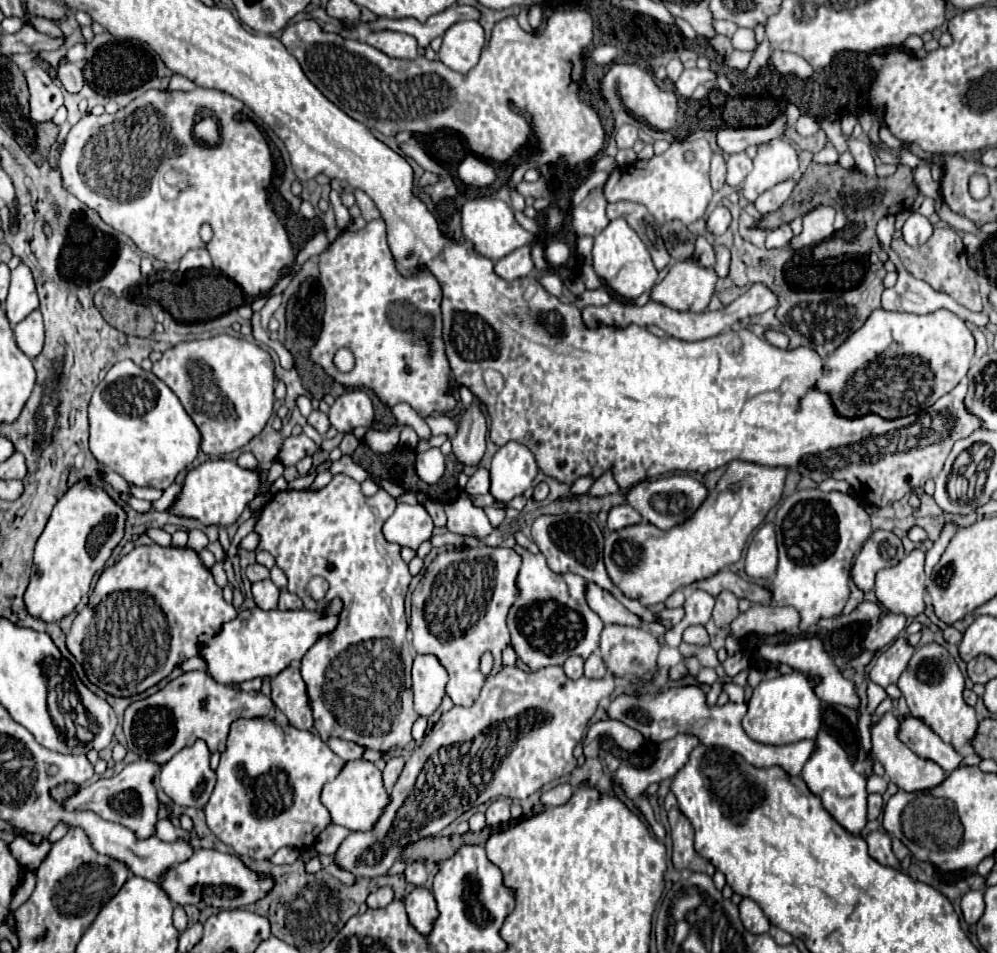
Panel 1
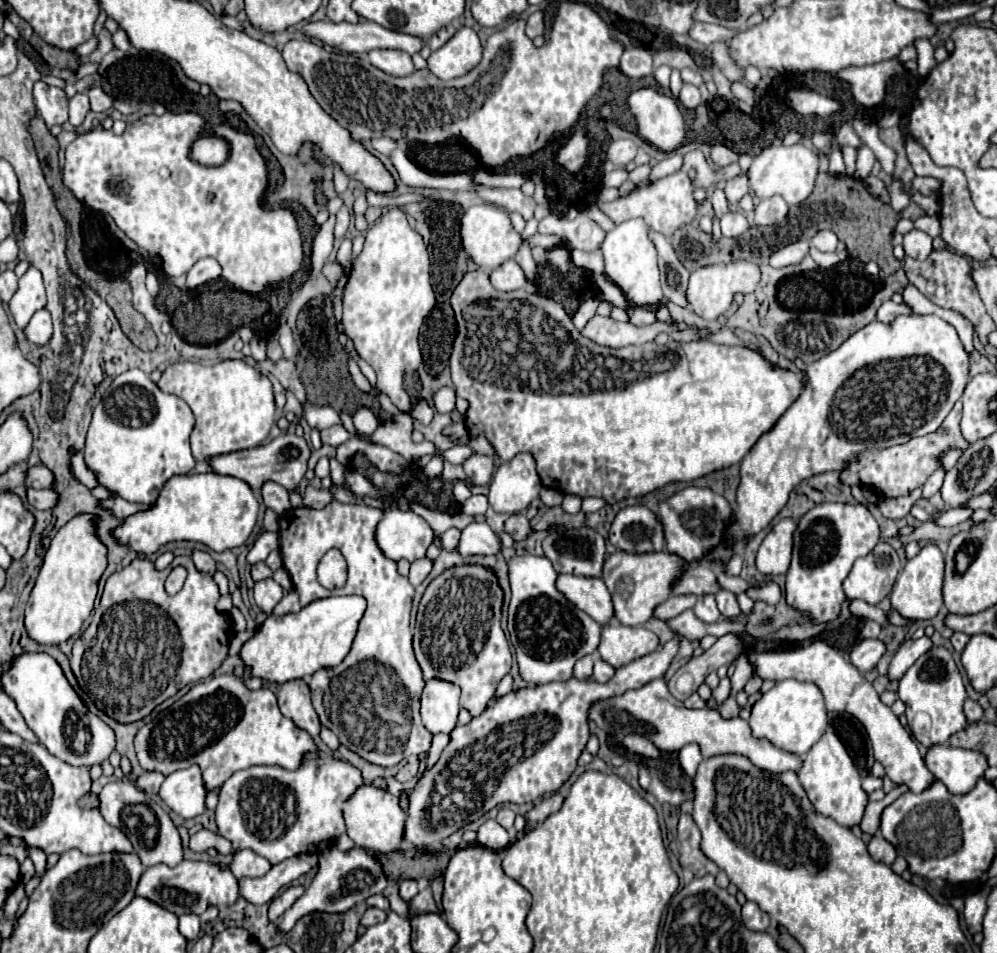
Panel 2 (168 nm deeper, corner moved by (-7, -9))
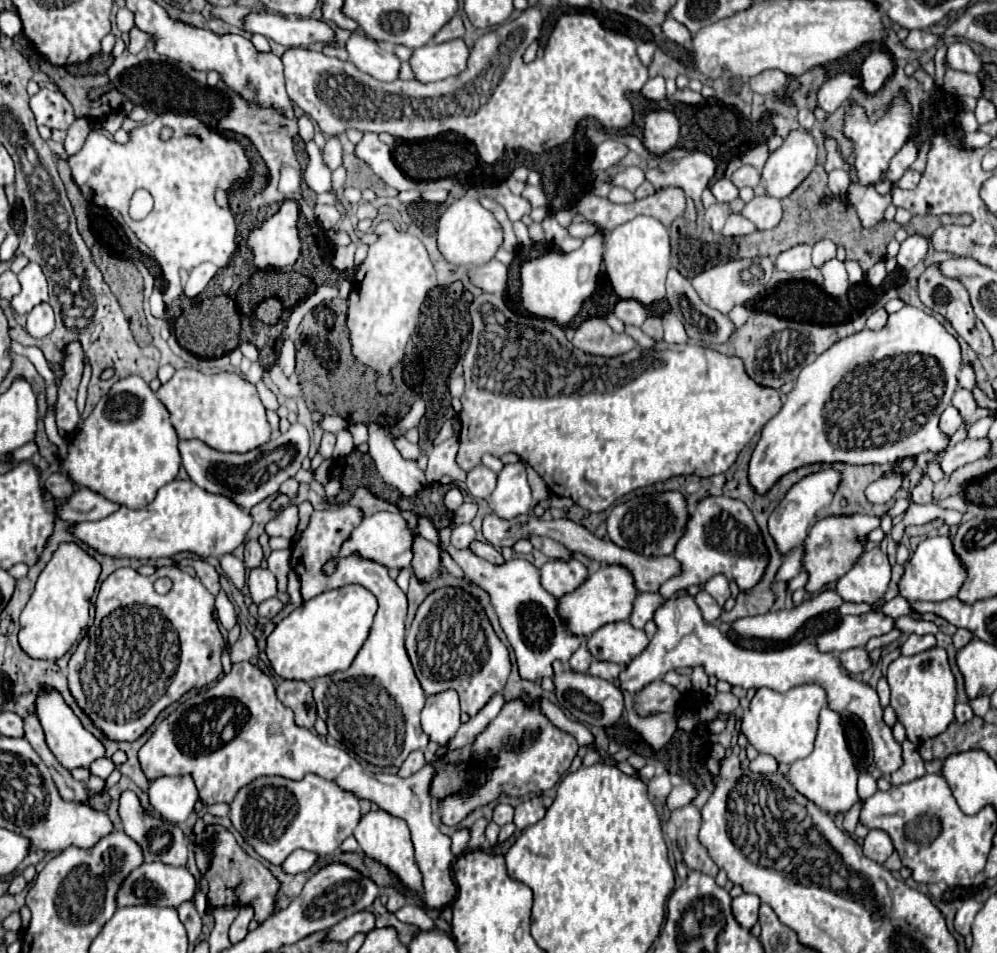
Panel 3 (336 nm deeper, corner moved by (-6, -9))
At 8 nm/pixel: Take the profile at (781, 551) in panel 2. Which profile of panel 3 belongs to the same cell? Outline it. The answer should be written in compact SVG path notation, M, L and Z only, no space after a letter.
M827 468L827 470L815 472L815 474L803 476L803 480L799 480L797 484L793 484L787 490L785 498L781 500L781 504L773 510L773 514L769 518L769 532L771 532L773 540L777 542L781 554L789 554L795 546L803 544L803 538L807 536L807 530L815 522L817 512L823 506L831 504L835 492L839 488L839 484L841 484L841 472L835 470L835 468Z

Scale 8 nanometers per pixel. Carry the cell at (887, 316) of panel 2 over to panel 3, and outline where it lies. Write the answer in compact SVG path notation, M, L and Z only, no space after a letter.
M881 308L881 310L877 310L875 314L869 316L869 320L867 320L867 328L869 328L869 330L879 330L879 328L885 326L885 322L887 322L887 312Z

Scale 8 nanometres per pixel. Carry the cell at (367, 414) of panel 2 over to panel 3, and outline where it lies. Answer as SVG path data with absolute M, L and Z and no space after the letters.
M369 424L369 454L377 464L381 478L397 488L403 496L415 496L423 486L427 486L425 474L417 468L415 460L405 460L395 448L393 440L377 424Z

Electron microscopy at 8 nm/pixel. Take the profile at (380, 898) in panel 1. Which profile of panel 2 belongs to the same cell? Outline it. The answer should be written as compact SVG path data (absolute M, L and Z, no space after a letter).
M368 908L366 912L364 912L364 916L362 916L362 922L360 924L364 924L364 926L372 926L372 924L378 924L378 922L384 922L386 920L386 912L384 910L380 910L380 908Z

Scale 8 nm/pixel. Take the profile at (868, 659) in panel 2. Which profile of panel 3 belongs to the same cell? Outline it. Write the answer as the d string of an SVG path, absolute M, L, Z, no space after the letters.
M851 648L851 650L841 652L839 662L841 662L841 666L843 666L849 674L865 672L865 670L871 666L869 654L865 652L865 648Z

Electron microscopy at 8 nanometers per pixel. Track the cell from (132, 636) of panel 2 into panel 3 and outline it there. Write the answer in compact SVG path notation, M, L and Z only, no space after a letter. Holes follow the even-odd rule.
M175 566L157 568L153 576L139 576L133 568L119 568L101 584L95 602L93 628L89 628L87 636L73 652L67 678L77 706L89 716L93 726L105 734L105 738L115 742L137 740L155 722L155 718L185 692L205 688L221 676L221 654L225 650L225 640L219 632L217 620L213 618L213 604L215 596L197 578ZM163 576L169 576L173 586L167 594L157 594L153 590L153 582ZM171 628L179 642L171 642Z

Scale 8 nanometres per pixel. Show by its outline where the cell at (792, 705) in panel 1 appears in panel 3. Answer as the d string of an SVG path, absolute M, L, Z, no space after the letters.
M801 684L783 694L769 688L759 688L753 696L749 708L745 710L741 732L747 736L749 744L759 754L769 754L779 760L779 764L791 764L813 752L813 742L817 734L819 710L827 704L827 694L817 684Z

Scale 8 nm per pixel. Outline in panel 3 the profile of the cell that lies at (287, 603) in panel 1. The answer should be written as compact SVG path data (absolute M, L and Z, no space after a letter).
M271 598L271 600L261 602L257 608L259 608L259 616L273 620L273 618L283 610L283 604L281 604L277 598Z

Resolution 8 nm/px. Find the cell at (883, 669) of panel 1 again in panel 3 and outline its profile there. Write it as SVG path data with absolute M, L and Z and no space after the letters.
M909 634L909 638L901 646L901 654L903 656L913 656L913 654L925 652L927 648L933 648L933 646L935 646L935 636L933 634L925 634L925 636Z

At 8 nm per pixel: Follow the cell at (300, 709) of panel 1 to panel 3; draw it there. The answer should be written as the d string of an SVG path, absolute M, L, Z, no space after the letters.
M283 680L277 686L277 698L295 712L295 724L303 728L313 728L315 724L315 700L311 686L299 680Z

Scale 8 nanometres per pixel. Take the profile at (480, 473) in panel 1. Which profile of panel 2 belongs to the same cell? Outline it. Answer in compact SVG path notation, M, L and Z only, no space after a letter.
M484 494L470 496L470 498L464 502L464 512L466 512L466 514L478 516L478 514L484 514L486 510L488 510L488 498L486 498Z

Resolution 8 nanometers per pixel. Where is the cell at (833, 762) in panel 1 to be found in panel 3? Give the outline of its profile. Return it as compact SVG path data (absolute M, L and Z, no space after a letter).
M823 706L819 714L819 730L815 738L815 750L803 758L791 764L789 770L789 782L795 786L797 792L801 792L805 798L815 802L825 812L847 812L855 802L859 802L857 796L857 770L851 760L845 732L841 726L841 714L831 710L829 706Z

